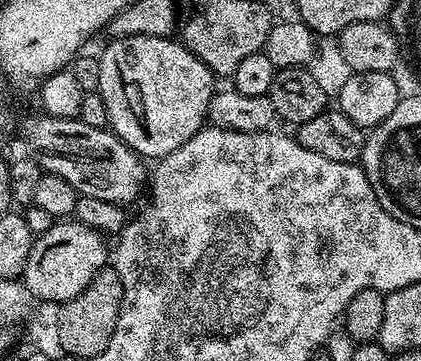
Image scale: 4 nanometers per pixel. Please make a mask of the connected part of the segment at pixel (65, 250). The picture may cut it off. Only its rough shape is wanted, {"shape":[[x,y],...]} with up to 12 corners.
{"shape":[[54,222],[33,241],[23,277],[60,306],[106,267],[106,237]]}

